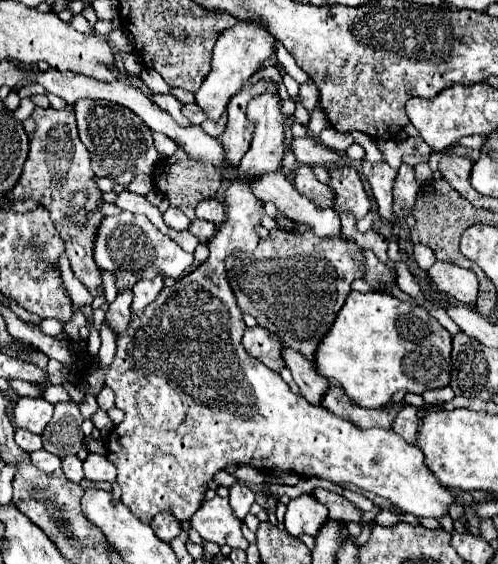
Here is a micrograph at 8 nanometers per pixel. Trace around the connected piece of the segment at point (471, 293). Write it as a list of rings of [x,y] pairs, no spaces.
[[[437,260],[429,268],[427,274],[431,274],[431,280],[435,282],[437,290],[443,296],[457,300],[459,304],[465,304],[465,306],[475,304],[475,300],[477,300],[477,276],[471,270]]]

